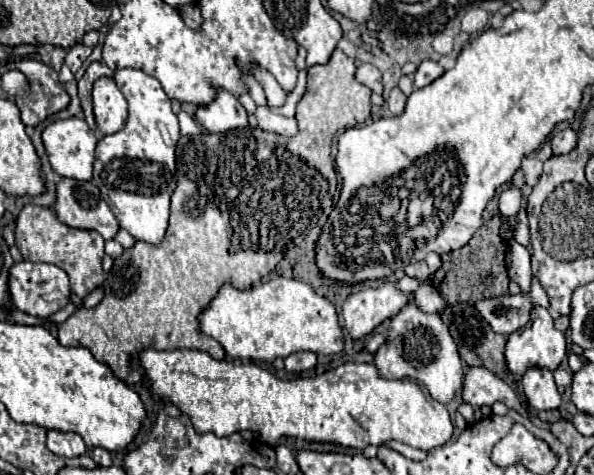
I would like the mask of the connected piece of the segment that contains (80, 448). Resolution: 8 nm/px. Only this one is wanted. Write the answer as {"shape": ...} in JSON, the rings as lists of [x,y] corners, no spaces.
{"shape":[[[55,430],[47,432],[47,448],[53,454],[65,456],[65,458],[77,458],[87,452],[85,442],[83,438],[79,438],[79,434],[59,434]]]}

